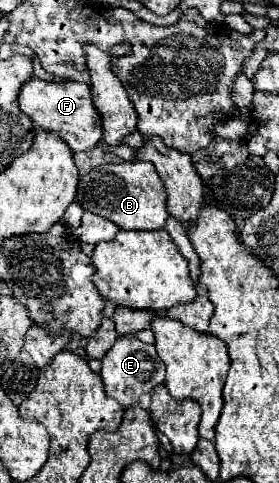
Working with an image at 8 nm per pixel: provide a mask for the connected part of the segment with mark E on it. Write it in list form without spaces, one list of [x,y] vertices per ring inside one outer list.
[[[135,335],[119,337],[117,343],[107,351],[101,363],[101,381],[105,387],[105,395],[113,397],[121,407],[131,407],[139,403],[139,397],[143,393],[149,393],[153,387],[163,383],[165,379],[165,365],[161,363],[155,345],[147,345],[139,341]]]

